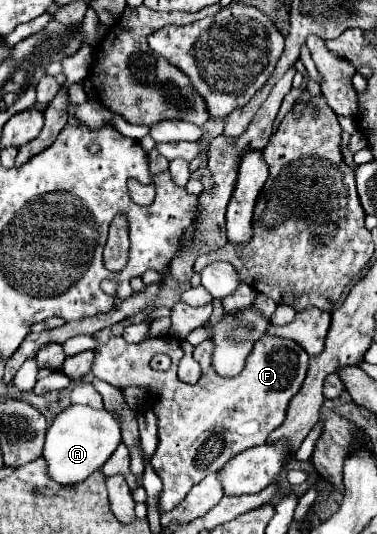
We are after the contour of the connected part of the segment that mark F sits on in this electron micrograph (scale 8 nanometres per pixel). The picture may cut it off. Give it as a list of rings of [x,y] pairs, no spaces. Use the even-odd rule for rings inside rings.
[[[165,335],[147,339],[135,345],[125,343],[123,337],[111,337],[95,353],[91,373],[113,387],[137,387],[147,395],[156,397],[153,411],[157,415],[159,445],[151,457],[151,467],[163,481],[159,493],[159,513],[175,509],[205,475],[217,473],[229,457],[263,445],[267,435],[281,425],[291,397],[301,387],[309,355],[295,341],[265,335],[255,341],[243,371],[237,377],[221,377],[211,365],[213,341],[203,341],[195,347],[193,359],[201,365],[201,379],[195,385],[183,383],[177,377],[177,363],[181,359],[179,339]],[[165,353],[173,365],[169,371],[153,371],[149,361],[153,355]]]

